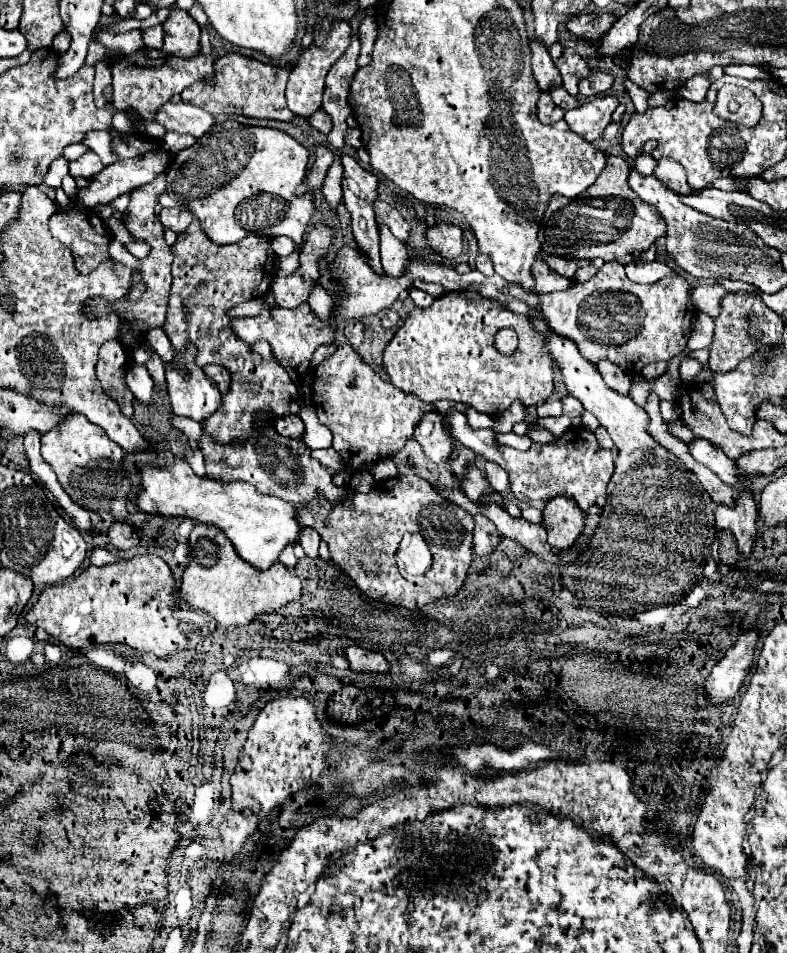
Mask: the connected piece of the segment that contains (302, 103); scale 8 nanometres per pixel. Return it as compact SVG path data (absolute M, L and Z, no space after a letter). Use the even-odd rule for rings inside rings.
M338 22L338 24L334 24L332 32L328 34L326 48L320 48L312 44L300 54L300 58L298 58L290 78L288 78L288 86L286 86L286 102L288 102L288 108L296 116L308 118L308 116L312 116L320 108L320 104L322 104L322 90L324 90L324 78L326 78L330 66L344 54L348 44L350 44L350 26L348 26L348 22Z

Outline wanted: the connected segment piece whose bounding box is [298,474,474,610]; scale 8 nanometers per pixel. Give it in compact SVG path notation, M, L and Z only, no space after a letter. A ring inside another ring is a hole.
M396 476L388 482L378 482L376 488L368 494L356 494L356 498L346 498L346 504L332 506L328 501L319 496L310 502L305 502L298 508L298 522L314 528L322 540L328 544L330 560L350 576L350 580L372 600L384 602L390 606L402 606L406 610L420 610L422 606L436 602L440 598L448 598L458 594L458 590L464 586L470 562L472 562L472 532L474 532L474 518L464 508L448 502L442 498L434 488L430 488L424 478L420 476ZM406 532L420 532L432 552L432 566L426 574L416 576L416 580L408 582L402 576L402 569L396 566L396 550L400 546L400 540Z

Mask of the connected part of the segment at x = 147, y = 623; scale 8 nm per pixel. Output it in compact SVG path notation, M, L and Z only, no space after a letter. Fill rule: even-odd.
M144 554L108 566L88 566L72 582L46 586L38 604L24 618L72 650L96 644L126 644L136 652L152 652L158 658L168 658L188 648L180 620L174 618L178 602L180 598L168 564L154 554Z

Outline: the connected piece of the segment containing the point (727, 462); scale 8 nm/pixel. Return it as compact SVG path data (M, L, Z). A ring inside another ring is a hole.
M696 438L692 444L690 444L690 454L694 456L694 460L698 460L700 464L708 466L714 474L720 476L722 482L730 484L730 486L736 486L740 482L740 476L742 472L738 470L736 462L730 460L718 446L714 446L712 442L704 440L704 438Z

